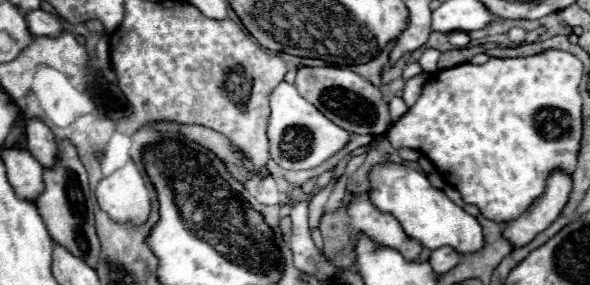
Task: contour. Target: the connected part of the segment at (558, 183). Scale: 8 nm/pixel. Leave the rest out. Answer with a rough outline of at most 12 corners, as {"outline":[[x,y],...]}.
{"outline":[[564,170],[548,176],[530,208],[508,222],[504,236],[518,248],[546,230],[572,192]]}

